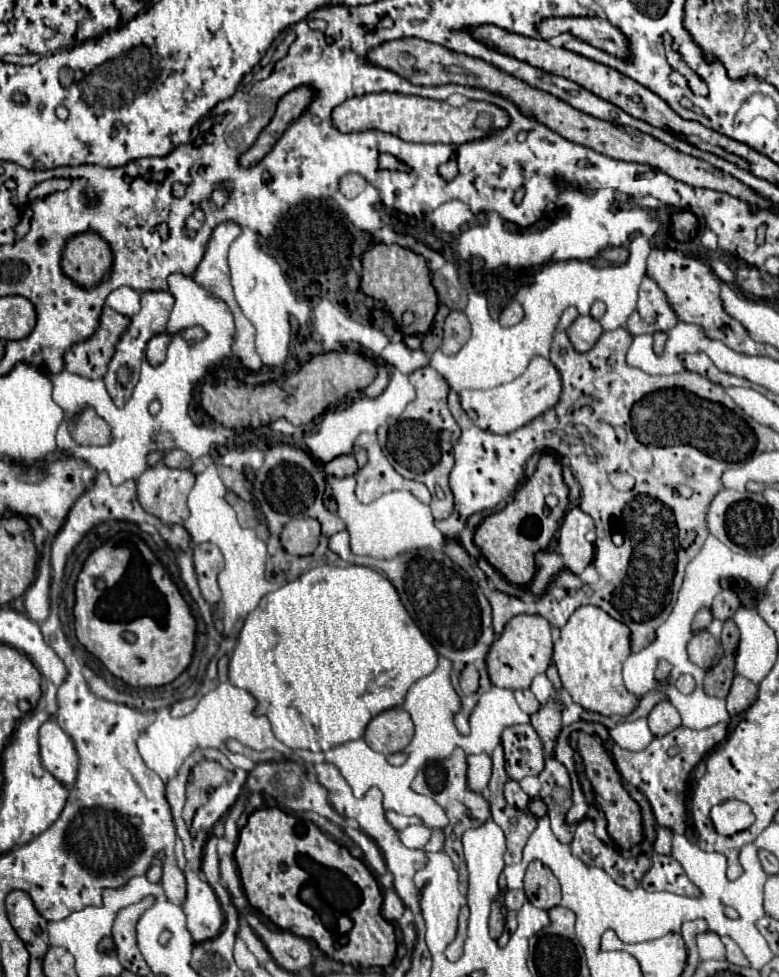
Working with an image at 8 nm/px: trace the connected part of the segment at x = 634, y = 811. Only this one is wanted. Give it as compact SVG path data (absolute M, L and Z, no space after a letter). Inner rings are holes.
M579 732L579 738L577 738L577 750L583 758L583 764L585 764L585 774L593 786L593 792L595 792L595 800L599 804L599 808L603 810L605 818L607 818L607 832L609 836L621 846L621 848L631 848L633 844L641 842L641 810L639 810L639 804L627 794L627 790L623 788L621 784L621 776L609 756L609 752L605 750L605 742L599 738L599 736L591 736L591 734L585 734L585 732Z

